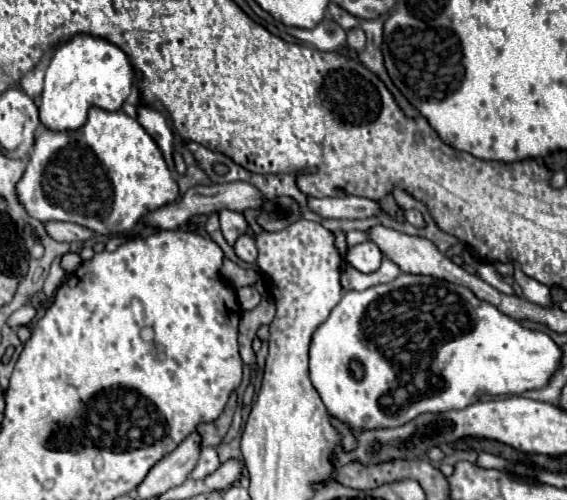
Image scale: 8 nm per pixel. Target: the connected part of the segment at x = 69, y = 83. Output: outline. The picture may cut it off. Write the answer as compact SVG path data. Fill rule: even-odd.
M75 35L69 41L57 45L55 57L45 71L45 87L41 93L39 115L41 123L49 129L75 131L87 121L87 109L91 105L119 111L131 93L135 83L135 71L129 57L111 41L91 35Z

